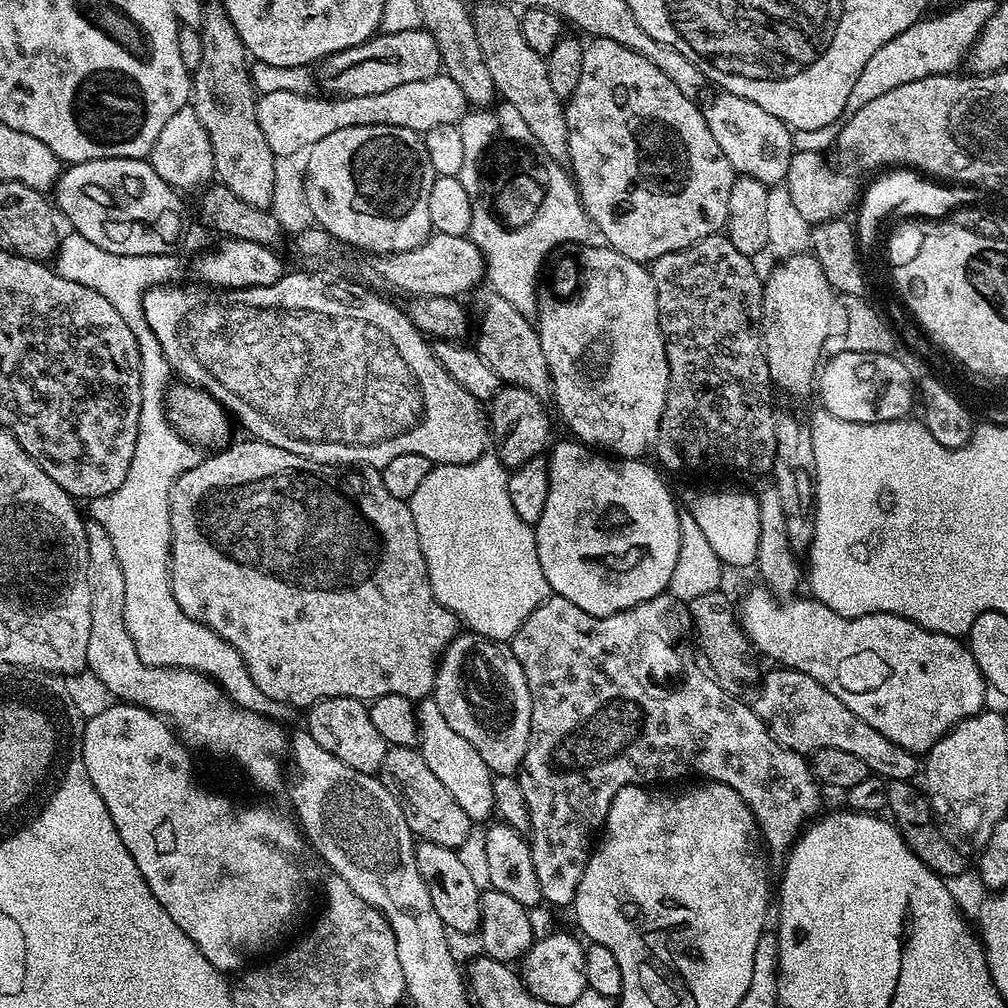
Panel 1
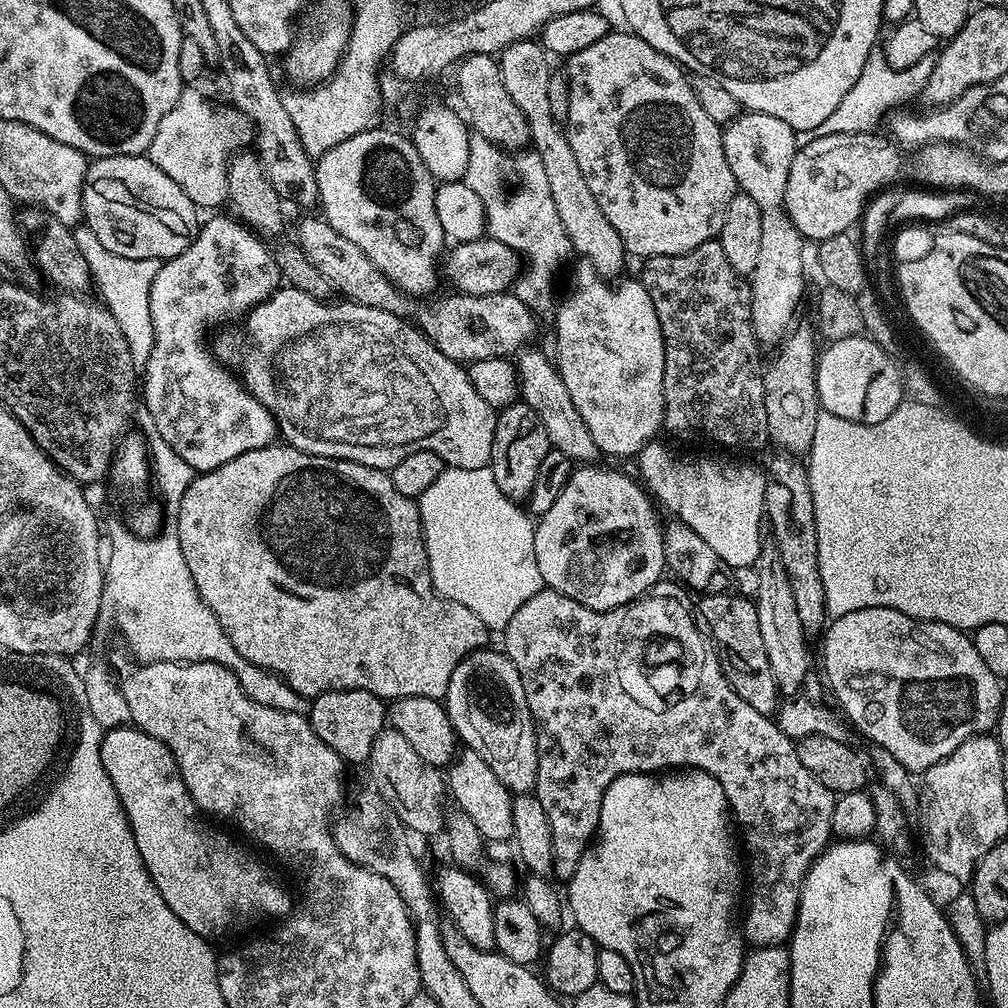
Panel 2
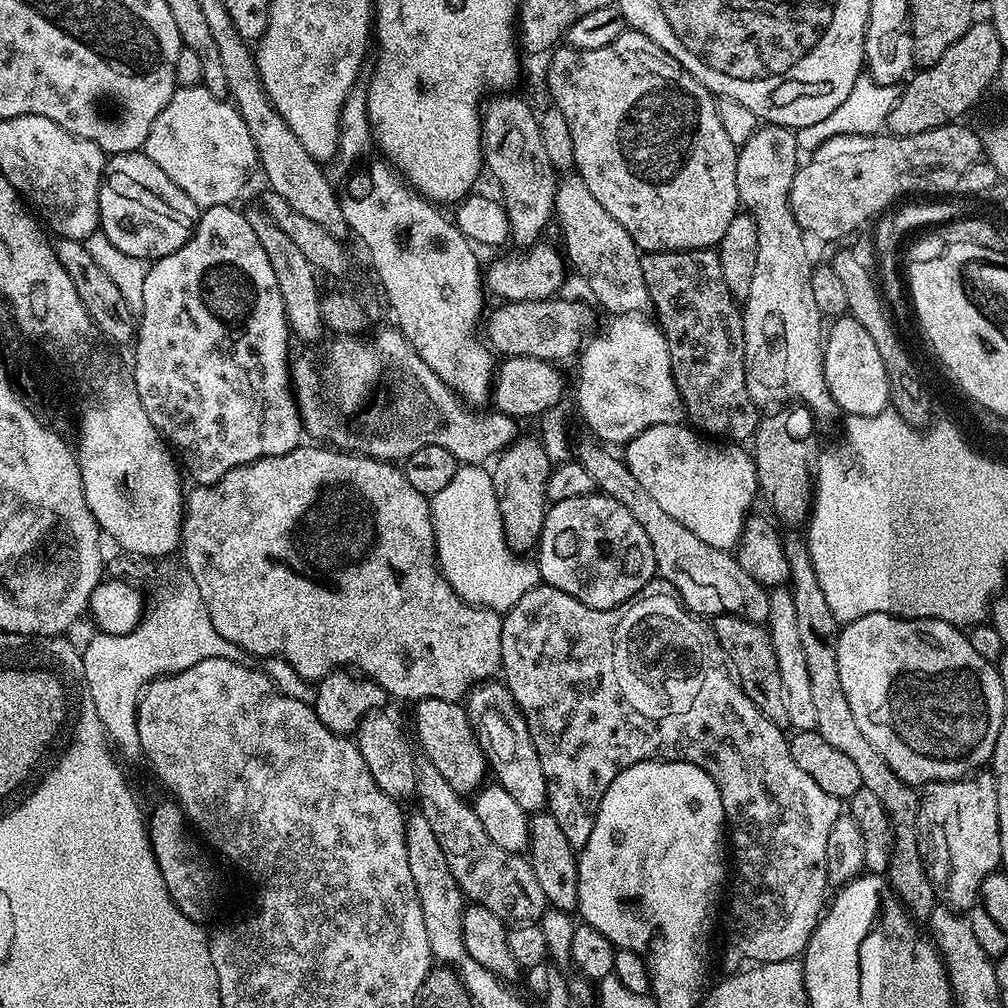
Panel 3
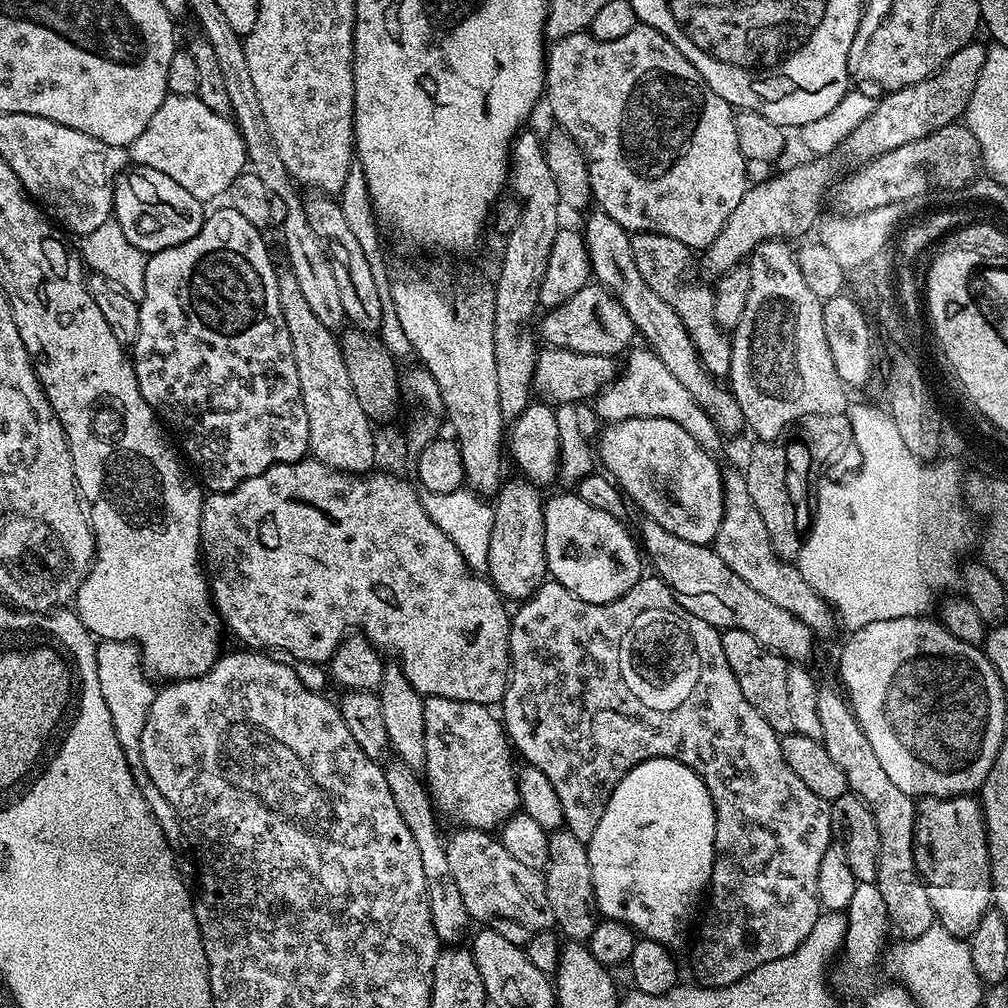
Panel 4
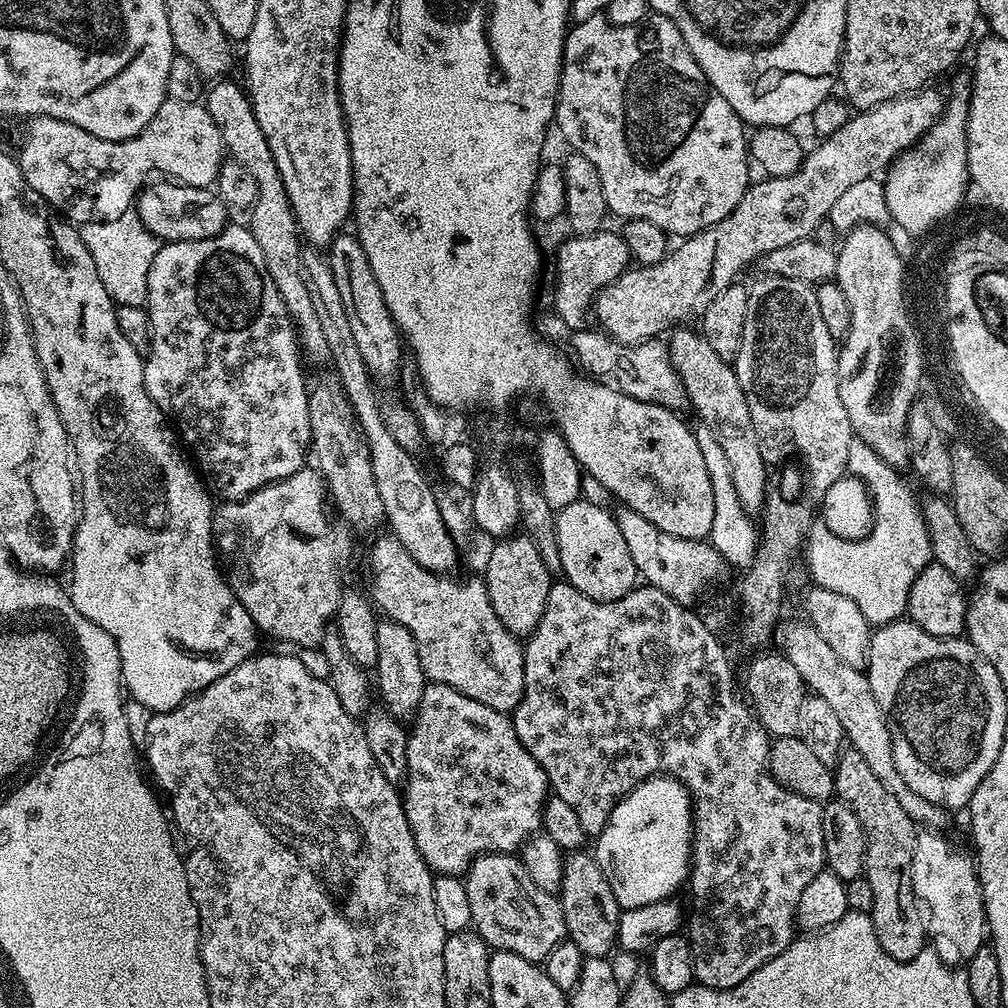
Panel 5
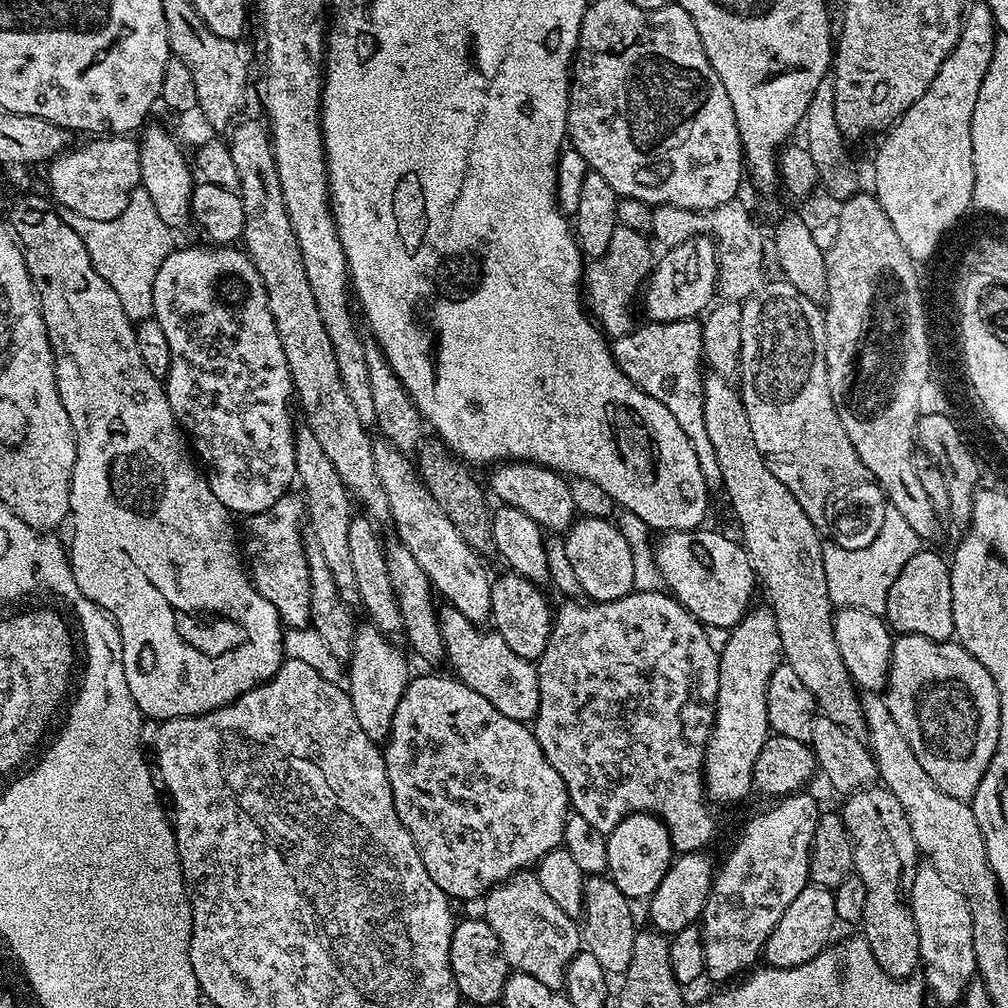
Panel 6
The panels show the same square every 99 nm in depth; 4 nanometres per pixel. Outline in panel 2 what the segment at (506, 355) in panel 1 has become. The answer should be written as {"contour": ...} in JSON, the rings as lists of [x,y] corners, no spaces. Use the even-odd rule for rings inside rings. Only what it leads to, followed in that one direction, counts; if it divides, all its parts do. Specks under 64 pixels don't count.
{"contour":[[[529,346],[515,357],[516,379],[518,381],[518,396],[523,403],[538,414],[538,422],[546,429],[546,438],[552,448],[562,450],[566,458],[577,465],[592,466],[601,459],[602,453],[598,442],[594,442],[590,430],[586,430],[586,422],[582,422],[582,414],[574,410],[574,401],[570,399],[570,390],[566,390],[566,382],[562,382],[560,372],[555,363],[547,360],[539,347]]]}

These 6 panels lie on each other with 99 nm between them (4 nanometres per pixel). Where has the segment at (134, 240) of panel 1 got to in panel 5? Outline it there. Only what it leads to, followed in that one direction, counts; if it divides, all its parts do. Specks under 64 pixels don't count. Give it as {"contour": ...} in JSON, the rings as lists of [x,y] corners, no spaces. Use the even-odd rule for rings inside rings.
{"contour":[[[179,182],[164,183],[168,184],[149,183],[134,201],[134,210],[140,215],[140,221],[161,242],[214,238],[214,234],[221,232],[229,223],[229,209],[211,187],[191,188]]]}

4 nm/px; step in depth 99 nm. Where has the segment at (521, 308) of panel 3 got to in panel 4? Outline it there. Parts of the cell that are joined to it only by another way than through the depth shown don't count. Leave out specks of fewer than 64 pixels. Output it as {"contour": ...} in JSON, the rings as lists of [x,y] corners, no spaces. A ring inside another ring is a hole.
{"contour":[[[595,282],[588,283],[585,288],[578,290],[578,294],[566,298],[562,306],[547,309],[538,320],[538,336],[545,345],[569,348],[578,354],[616,358],[620,351],[623,353],[633,343],[632,336],[634,340],[636,335],[637,330],[632,325],[630,314],[626,314],[626,310],[608,289]]]}

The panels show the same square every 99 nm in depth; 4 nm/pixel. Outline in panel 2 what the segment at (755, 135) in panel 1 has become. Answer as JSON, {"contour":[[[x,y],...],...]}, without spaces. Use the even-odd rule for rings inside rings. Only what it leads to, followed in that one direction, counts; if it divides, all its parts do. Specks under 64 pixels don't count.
{"contour":[[[745,111],[731,123],[723,125],[724,153],[734,174],[739,191],[758,202],[762,210],[762,247],[758,254],[758,266],[750,277],[752,289],[752,325],[761,345],[779,345],[793,327],[800,295],[806,289],[802,270],[803,236],[784,211],[786,178],[790,178],[790,162],[798,147],[798,133],[782,118],[770,114]]]}

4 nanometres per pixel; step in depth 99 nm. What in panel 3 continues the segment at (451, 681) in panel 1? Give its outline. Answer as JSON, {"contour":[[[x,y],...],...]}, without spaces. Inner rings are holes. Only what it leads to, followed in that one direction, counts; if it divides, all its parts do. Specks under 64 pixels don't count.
{"contour":[[[496,678],[477,684],[466,697],[466,711],[487,767],[491,775],[492,772],[496,775],[493,776],[495,783],[500,784],[524,812],[535,814],[545,811],[548,807],[546,774],[542,770],[542,762],[538,762],[538,750],[534,750],[526,718],[520,712],[518,702],[514,702],[507,684]]]}

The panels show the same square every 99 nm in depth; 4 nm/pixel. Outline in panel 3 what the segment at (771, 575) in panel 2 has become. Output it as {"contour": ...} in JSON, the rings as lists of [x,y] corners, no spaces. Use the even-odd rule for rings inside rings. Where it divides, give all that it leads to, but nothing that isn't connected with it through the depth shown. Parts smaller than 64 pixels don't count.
{"contour":[[[788,586],[773,588],[769,591],[770,614],[766,627],[770,642],[774,646],[774,658],[778,658],[778,674],[782,674],[782,695],[786,705],[788,724],[796,732],[815,732],[816,714],[813,705],[810,673],[806,670],[806,657],[802,650],[802,641],[798,635],[798,617],[794,611],[792,589]]]}

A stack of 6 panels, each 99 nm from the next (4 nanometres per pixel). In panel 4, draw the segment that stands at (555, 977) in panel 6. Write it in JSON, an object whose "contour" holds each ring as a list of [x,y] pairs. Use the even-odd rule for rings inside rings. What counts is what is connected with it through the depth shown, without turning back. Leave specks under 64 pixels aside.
{"contour":[[[463,826],[455,831],[446,840],[446,859],[450,861],[454,882],[458,882],[462,902],[466,902],[469,921],[476,923],[477,920],[477,925],[494,930],[502,934],[502,938],[510,938],[510,942],[521,946],[527,945],[534,934],[549,931],[554,921],[543,875],[530,870],[530,866],[522,866],[492,832]]]}

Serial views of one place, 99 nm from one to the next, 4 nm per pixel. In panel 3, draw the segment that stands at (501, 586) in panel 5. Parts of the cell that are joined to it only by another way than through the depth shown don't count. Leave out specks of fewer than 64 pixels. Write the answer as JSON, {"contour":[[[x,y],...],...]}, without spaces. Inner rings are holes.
{"contour":[[[539,439],[522,440],[509,444],[499,453],[494,460],[496,465],[491,465],[490,471],[494,494],[498,498],[498,510],[504,523],[504,535],[508,537],[513,549],[528,554],[528,551],[531,548],[533,551],[540,542],[544,514],[550,504],[544,483],[552,473],[554,465]]]}

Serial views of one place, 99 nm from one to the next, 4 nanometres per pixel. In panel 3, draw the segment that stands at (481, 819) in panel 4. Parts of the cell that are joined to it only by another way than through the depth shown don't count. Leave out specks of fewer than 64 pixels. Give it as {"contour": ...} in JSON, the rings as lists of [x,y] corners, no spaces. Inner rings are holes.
{"contour":[[[450,700],[415,701],[416,736],[420,739],[419,751],[427,756],[434,766],[438,766],[442,778],[462,794],[472,794],[485,783],[486,761],[480,743],[468,721],[468,713],[459,703]]]}

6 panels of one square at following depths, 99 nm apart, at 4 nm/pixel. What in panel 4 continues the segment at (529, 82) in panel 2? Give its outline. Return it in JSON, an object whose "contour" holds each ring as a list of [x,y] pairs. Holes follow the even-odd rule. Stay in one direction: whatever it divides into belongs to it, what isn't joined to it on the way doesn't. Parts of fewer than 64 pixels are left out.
{"contour":[[[593,212],[588,225],[582,228],[582,235],[584,244],[588,247],[588,261],[595,283],[615,296],[626,314],[630,314],[639,339],[644,339],[641,341],[651,347],[652,353],[666,362],[666,370],[670,370],[670,374],[674,374],[674,378],[678,378],[678,382],[682,382],[682,386],[690,390],[694,402],[698,402],[698,406],[702,406],[702,410],[710,414],[721,434],[745,431],[742,406],[738,406],[731,387],[725,386],[704,369],[694,342],[690,342],[690,334],[686,334],[686,326],[682,326],[682,318],[674,314],[674,306],[670,306],[670,302],[662,302],[662,298],[658,298],[658,294],[654,294],[654,290],[650,290],[650,286],[642,282],[642,274],[638,274],[638,265],[634,263],[634,254],[631,253],[631,235],[628,229],[614,222],[614,218],[610,218],[605,212]]]}

